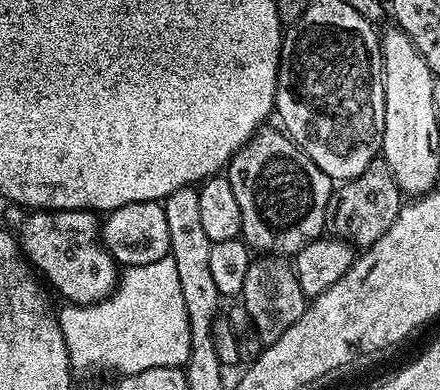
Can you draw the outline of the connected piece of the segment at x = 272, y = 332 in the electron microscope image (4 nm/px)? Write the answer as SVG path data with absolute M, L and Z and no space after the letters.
M260 255L252 259L249 274L245 274L245 286L241 303L249 310L252 326L260 340L270 342L279 340L297 318L307 309L309 297L301 290L295 277L294 267L286 259L278 256Z

